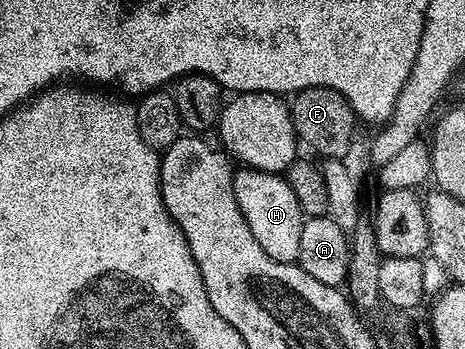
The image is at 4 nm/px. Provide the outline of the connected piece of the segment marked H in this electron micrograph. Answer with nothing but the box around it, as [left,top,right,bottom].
[233,167,303,263]

